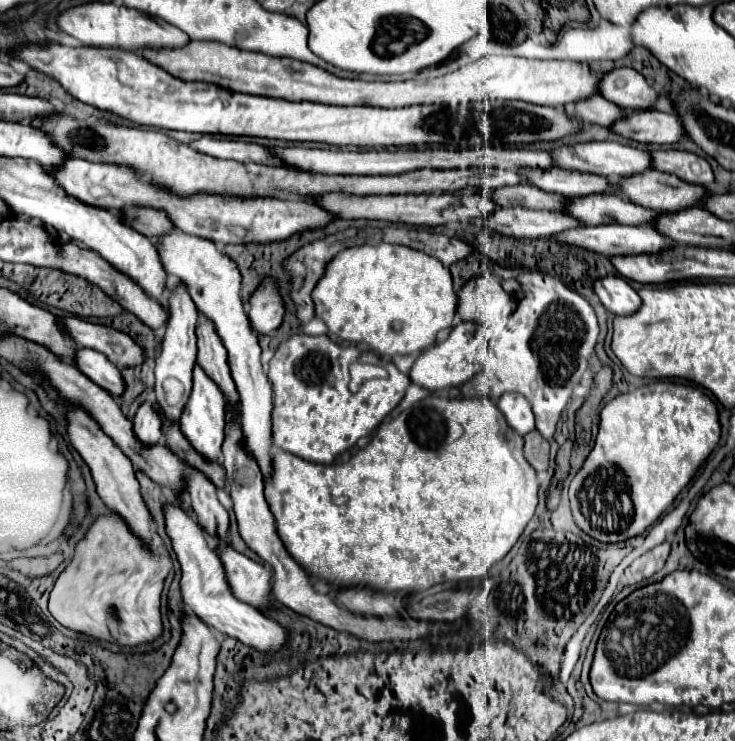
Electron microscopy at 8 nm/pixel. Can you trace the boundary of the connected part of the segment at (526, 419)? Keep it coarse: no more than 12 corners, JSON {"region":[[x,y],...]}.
{"region":[[520,393],[498,401],[508,423],[526,435],[536,429],[530,403]]}

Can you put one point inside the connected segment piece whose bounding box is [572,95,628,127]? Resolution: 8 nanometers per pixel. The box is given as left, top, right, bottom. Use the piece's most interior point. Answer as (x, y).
(601, 111)

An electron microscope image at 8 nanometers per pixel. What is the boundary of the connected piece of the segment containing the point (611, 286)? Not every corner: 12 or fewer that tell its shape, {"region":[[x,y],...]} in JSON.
{"region":[[618,275],[598,279],[594,291],[614,315],[642,305],[638,291]]}

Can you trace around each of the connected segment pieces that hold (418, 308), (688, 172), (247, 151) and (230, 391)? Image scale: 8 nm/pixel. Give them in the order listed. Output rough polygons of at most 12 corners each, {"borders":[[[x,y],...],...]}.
{"borders":[[[406,245],[328,261],[332,337],[418,355],[452,327],[450,271]],[[676,149],[654,151],[658,171],[714,185],[710,163]],[[194,139],[200,153],[232,161],[280,165],[262,145],[238,139]],[[198,321],[196,363],[238,413],[238,391],[226,349],[210,321]]]}

